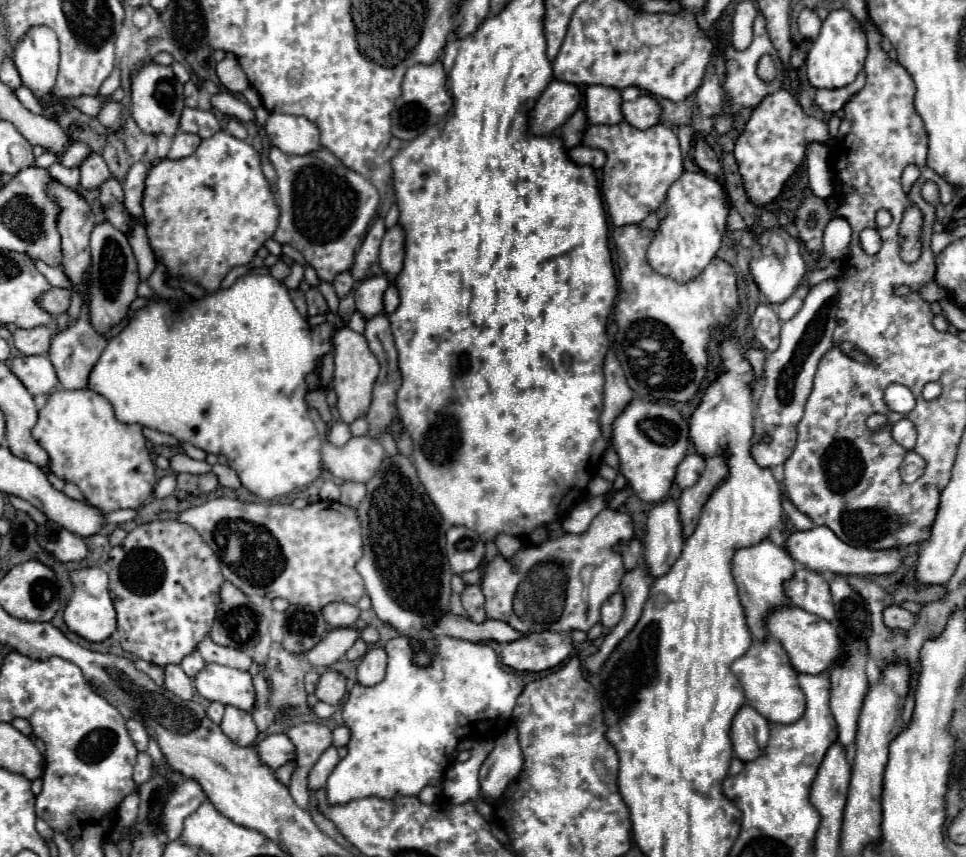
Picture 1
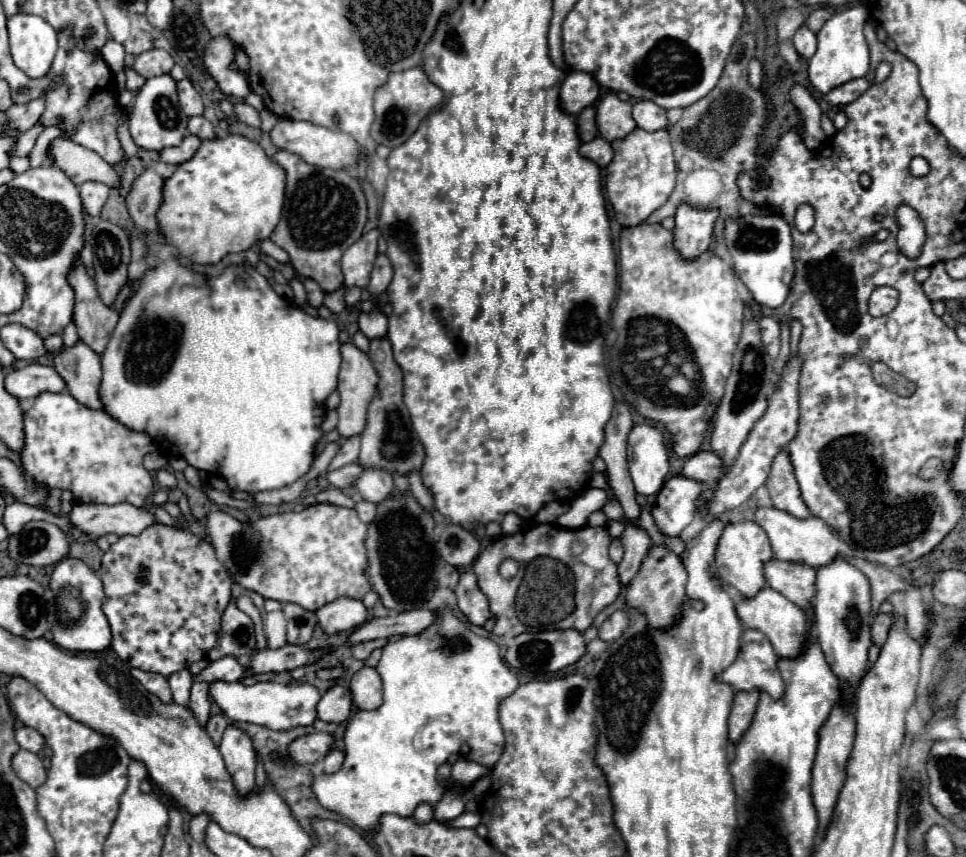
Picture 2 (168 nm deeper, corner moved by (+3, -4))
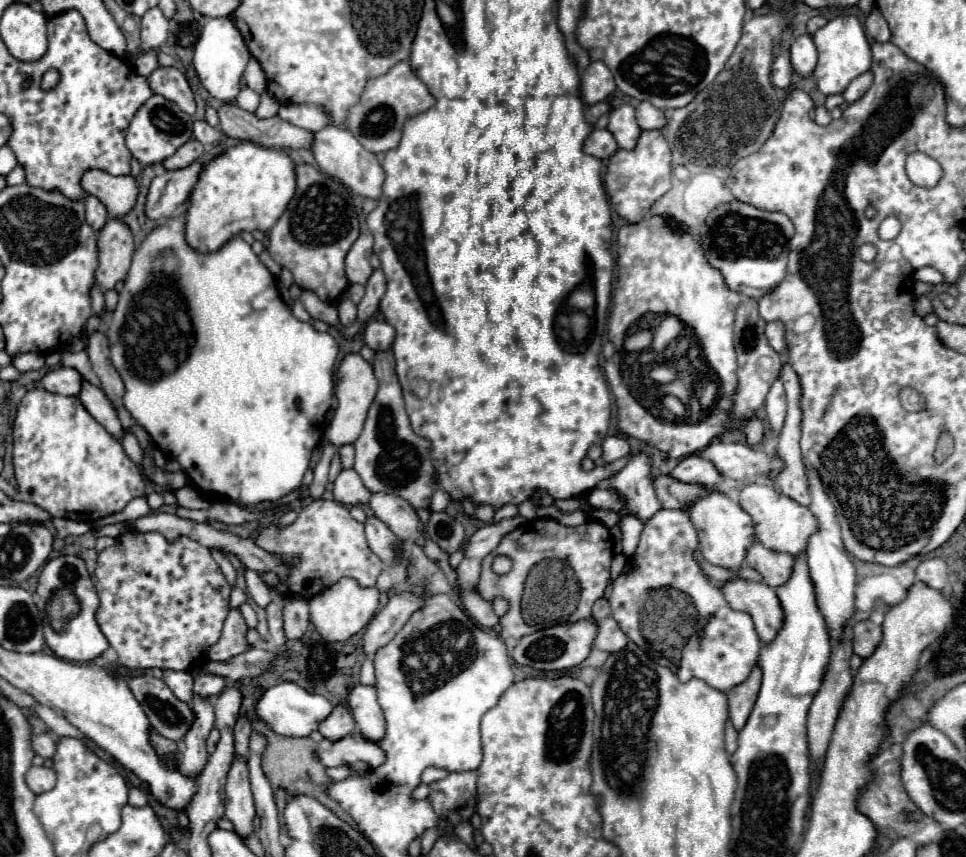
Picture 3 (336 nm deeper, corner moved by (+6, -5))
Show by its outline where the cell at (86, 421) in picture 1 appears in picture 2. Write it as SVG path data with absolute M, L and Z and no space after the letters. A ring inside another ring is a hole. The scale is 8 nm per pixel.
M41 392L33 406L23 414L23 432L25 432L25 446L21 452L21 462L27 472L27 478L33 484L43 486L47 490L71 490L73 498L83 504L107 504L115 506L121 502L129 502L133 506L145 506L147 496L153 492L153 478L143 468L141 460L147 452L155 450L155 442L143 434L125 428L115 418L111 418L103 410L91 410L79 404L69 392L53 394Z

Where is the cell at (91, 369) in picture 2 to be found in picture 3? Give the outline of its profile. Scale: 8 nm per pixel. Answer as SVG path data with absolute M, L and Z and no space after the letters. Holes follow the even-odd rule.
M84 381L78 399L80 399L80 403L86 407L86 411L88 411L100 425L104 425L114 437L118 437L118 439L122 437L122 423L120 423L116 411L112 409L112 405L110 405L110 401L108 401L108 397L104 395L102 389L98 389L98 387L94 387L92 383Z

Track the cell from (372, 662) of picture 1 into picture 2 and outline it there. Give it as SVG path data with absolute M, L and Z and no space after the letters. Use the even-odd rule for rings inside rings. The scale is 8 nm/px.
M363 666L359 672L355 672L351 678L351 694L359 710L377 710L383 704L381 678L377 670Z

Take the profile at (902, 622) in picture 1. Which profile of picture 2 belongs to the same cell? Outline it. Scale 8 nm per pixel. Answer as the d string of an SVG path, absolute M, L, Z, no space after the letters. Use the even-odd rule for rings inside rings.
M877 614L873 618L873 624L871 624L871 642L877 646L883 646L891 624L893 624L893 618L889 614Z

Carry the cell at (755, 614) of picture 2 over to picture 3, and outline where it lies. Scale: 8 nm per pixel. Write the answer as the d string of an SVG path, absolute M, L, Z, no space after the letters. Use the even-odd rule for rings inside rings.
M734 579L722 587L722 593L732 609L744 611L752 617L762 643L768 645L774 641L784 625L784 609L772 587Z

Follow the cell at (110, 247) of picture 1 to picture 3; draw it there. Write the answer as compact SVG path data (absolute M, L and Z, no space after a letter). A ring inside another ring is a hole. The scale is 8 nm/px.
M108 219L104 229L98 231L98 269L96 269L96 283L100 289L108 291L114 289L116 283L124 281L128 275L132 253L134 253L134 239L130 229L118 221Z

